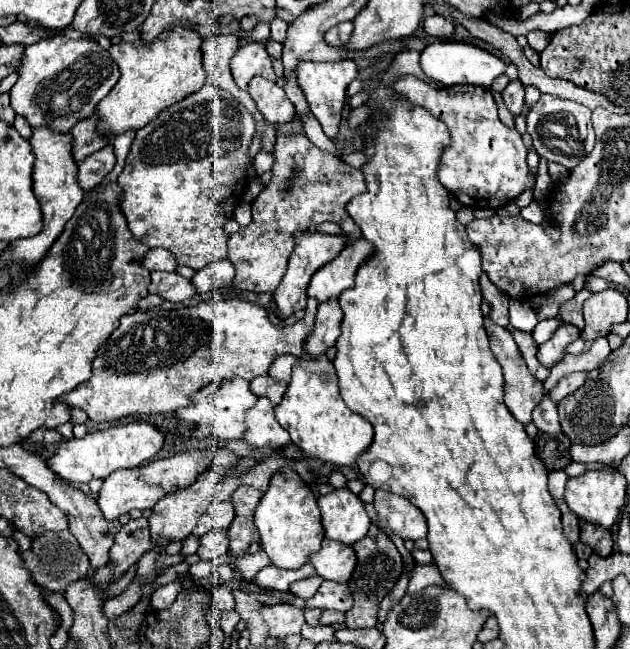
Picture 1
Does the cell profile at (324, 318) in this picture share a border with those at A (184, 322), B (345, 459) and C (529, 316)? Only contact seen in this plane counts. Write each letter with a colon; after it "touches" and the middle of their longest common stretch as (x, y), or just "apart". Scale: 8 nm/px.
A: touches (312, 330)
B: touches (313, 358)
C: apart

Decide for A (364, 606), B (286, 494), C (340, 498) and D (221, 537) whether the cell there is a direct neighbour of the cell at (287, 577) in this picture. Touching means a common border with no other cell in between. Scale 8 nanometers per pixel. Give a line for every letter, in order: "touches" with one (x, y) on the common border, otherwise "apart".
A: apart
B: touches (289, 568)
C: apart
D: apart

